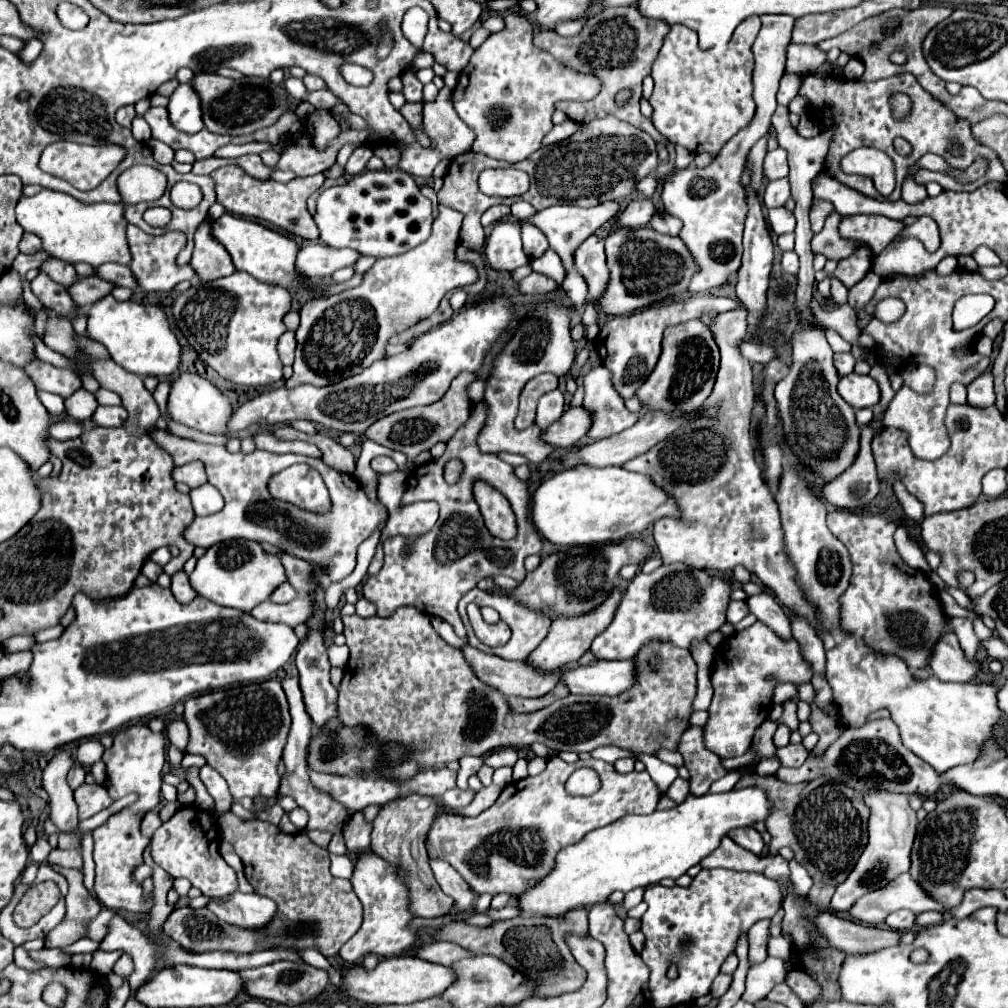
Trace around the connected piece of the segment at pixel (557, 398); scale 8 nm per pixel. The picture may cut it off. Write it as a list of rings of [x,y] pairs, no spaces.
[[[546,394],[538,402],[536,424],[540,430],[546,430],[552,422],[556,422],[564,412],[564,394]]]

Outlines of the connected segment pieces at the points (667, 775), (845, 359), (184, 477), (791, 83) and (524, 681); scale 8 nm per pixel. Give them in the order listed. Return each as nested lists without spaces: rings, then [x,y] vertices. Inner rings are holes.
[[[644,754],[644,756],[638,756],[638,760],[642,760],[642,762],[646,764],[648,774],[652,776],[652,780],[656,782],[656,786],[658,786],[662,792],[666,792],[666,790],[670,788],[670,784],[678,778],[678,768],[662,762],[662,760],[656,758],[656,756]]]
[[[851,352],[834,354],[834,365],[840,377],[852,373],[856,362]]]
[[[190,462],[186,466],[176,466],[174,470],[174,480],[176,482],[184,482],[190,488],[202,486],[206,484],[206,472],[204,472],[204,464],[202,462]]]
[[[784,74],[780,80],[780,90],[778,90],[778,104],[788,106],[790,100],[798,94],[802,84],[802,76],[798,74]]]
[[[466,646],[462,652],[464,652],[466,660],[472,664],[476,676],[478,676],[482,682],[486,682],[486,684],[498,688],[498,690],[500,690],[502,694],[506,694],[506,696],[540,698],[540,696],[544,696],[546,692],[550,692],[550,690],[560,682],[560,674],[562,674],[560,668],[556,668],[556,670],[552,670],[552,672],[544,672],[544,670],[534,668],[528,660],[504,660],[504,658],[500,658],[500,656],[494,656],[494,654],[480,652],[480,650],[472,648],[472,646]]]

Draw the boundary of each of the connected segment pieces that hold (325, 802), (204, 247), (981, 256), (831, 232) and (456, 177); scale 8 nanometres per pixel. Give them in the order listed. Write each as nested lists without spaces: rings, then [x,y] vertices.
[[[298,678],[282,680],[282,688],[284,688],[284,692],[288,696],[288,702],[290,702],[292,728],[290,728],[290,734],[288,734],[286,748],[284,748],[284,764],[286,764],[288,774],[282,778],[280,792],[286,794],[286,796],[296,798],[298,806],[302,806],[310,814],[308,830],[326,830],[326,832],[332,832],[332,834],[340,832],[344,822],[346,822],[346,818],[350,816],[350,810],[346,806],[340,806],[340,802],[330,798],[330,794],[324,794],[324,790],[316,790],[316,786],[310,782],[310,776],[308,776],[308,746],[310,746],[310,738],[312,738],[312,720],[306,714]]]
[[[204,220],[194,234],[192,266],[202,282],[212,282],[236,272],[226,248],[212,238],[212,224]]]
[[[986,246],[978,247],[972,254],[973,259],[976,261],[978,266],[998,266],[1002,264],[1002,260],[996,256],[992,250]]]
[[[836,212],[830,214],[822,232],[818,232],[814,236],[814,242],[812,242],[814,252],[822,252],[822,254],[826,254],[826,258],[840,260],[840,258],[848,258],[848,254],[852,254],[852,250],[856,250],[856,246],[862,246],[862,242],[858,242],[858,240],[840,236],[838,224],[842,222],[842,218],[844,216],[836,214]]]
[[[466,152],[466,154],[460,154],[458,158],[454,158],[452,160],[452,164],[450,164],[450,168],[448,168],[448,174],[446,174],[446,178],[444,178],[444,186],[442,186],[442,190],[438,192],[438,202],[440,204],[444,204],[444,206],[450,206],[450,208],[454,208],[454,210],[458,210],[458,212],[462,212],[464,214],[464,222],[462,222],[462,232],[460,232],[460,244],[464,246],[466,244],[466,248],[470,248],[470,250],[480,250],[482,246],[484,246],[484,228],[480,226],[480,216],[482,216],[482,212],[486,212],[490,206],[494,206],[496,204],[496,198],[494,196],[486,196],[486,194],[482,194],[480,190],[478,190],[478,176],[480,176],[480,172],[482,170],[486,170],[486,168],[500,168],[502,166],[502,162],[500,160],[492,160],[492,158],[488,158],[488,156],[484,156],[484,154],[476,154],[476,152]]]

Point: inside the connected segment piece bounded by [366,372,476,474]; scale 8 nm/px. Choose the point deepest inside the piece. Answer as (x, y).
(413, 431)

